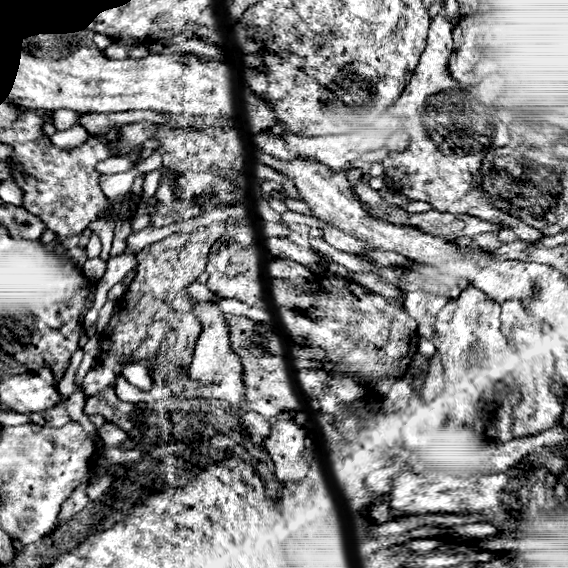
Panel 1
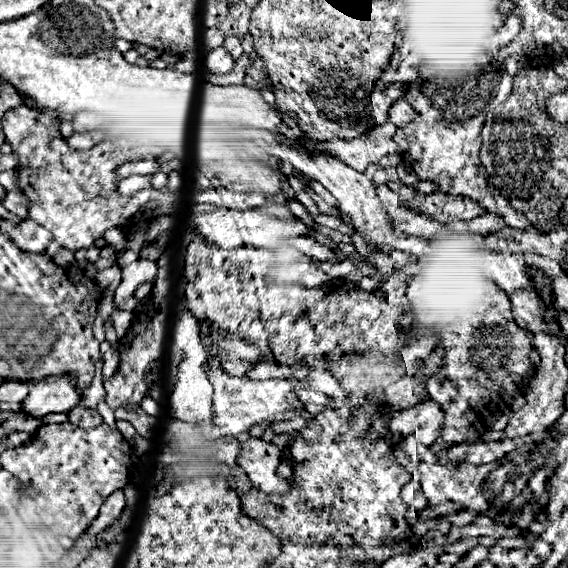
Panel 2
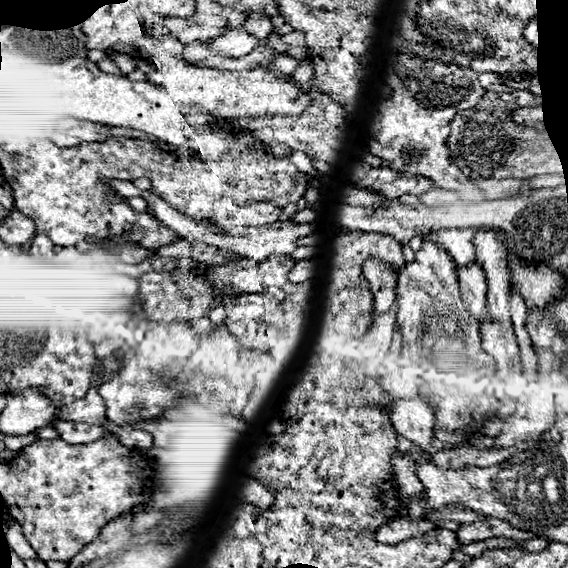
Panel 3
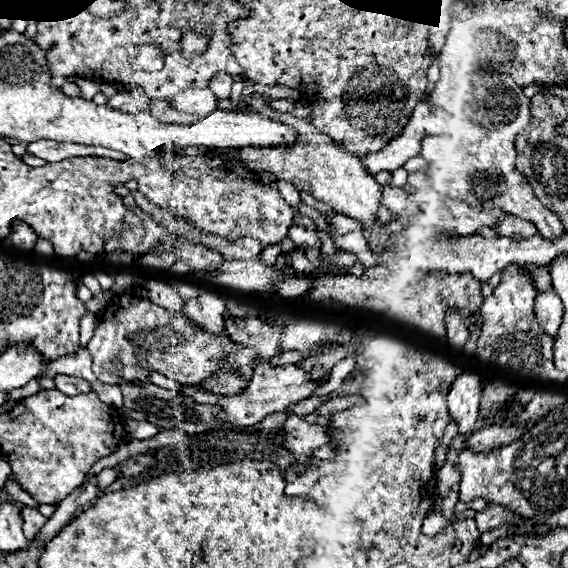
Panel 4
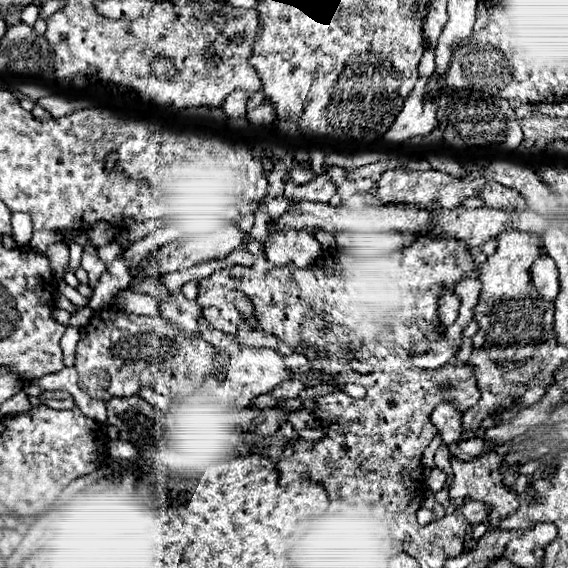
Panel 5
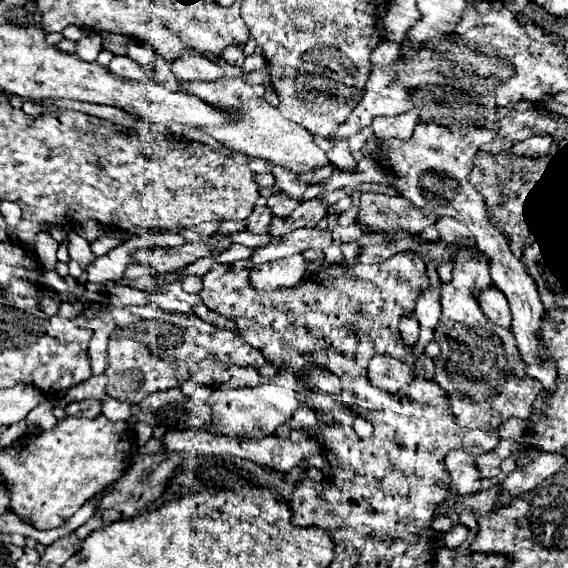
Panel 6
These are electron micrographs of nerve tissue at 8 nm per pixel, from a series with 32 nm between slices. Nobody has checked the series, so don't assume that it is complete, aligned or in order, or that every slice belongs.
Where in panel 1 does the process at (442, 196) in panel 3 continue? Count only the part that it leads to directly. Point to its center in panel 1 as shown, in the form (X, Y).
(489, 241)

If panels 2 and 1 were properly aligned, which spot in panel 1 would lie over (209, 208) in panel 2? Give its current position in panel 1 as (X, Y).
(232, 215)

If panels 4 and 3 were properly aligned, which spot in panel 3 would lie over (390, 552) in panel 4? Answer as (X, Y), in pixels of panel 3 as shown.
(341, 554)

